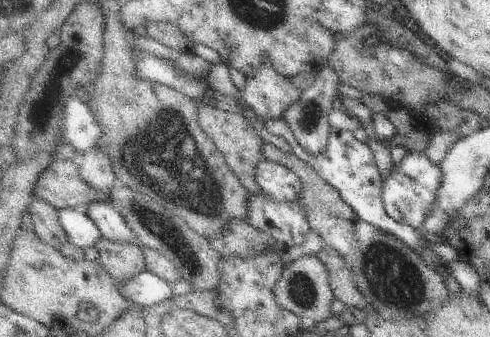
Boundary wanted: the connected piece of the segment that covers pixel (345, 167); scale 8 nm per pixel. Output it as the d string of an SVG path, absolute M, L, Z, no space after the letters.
M260 116L259 118L263 121L264 126L266 126L266 129L270 133L285 138L290 144L292 152L310 166L313 166L332 186L335 186L339 192L343 194L348 204L350 204L364 220L402 238L402 240L404 240L407 245L410 245L423 258L423 261L434 270L438 271L441 265L445 265L448 268L448 263L438 258L432 250L428 248L428 242L419 234L420 230L398 222L388 214L384 198L385 182L384 178L382 178L382 174L380 174L380 166L378 166L376 154L374 154L374 150L372 150L368 144L358 140L353 131L333 127L331 146L328 152L314 156L299 143L293 128L285 116L281 119L264 119Z

